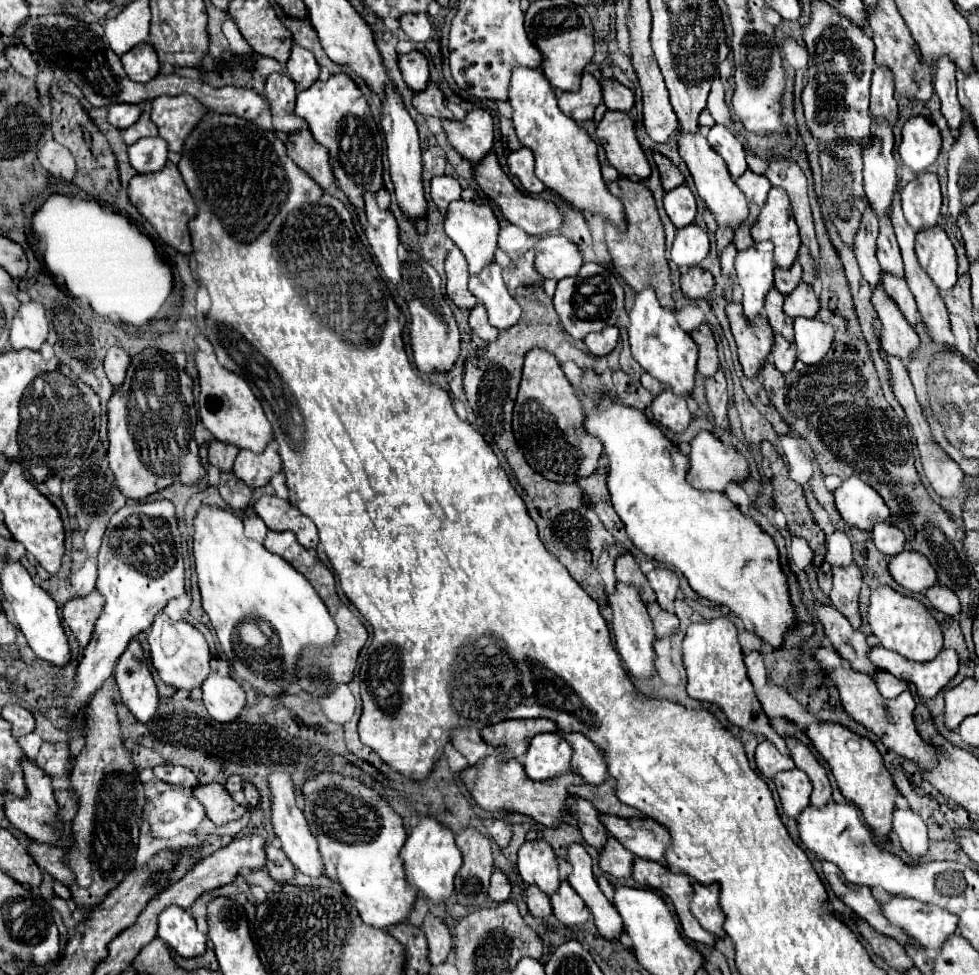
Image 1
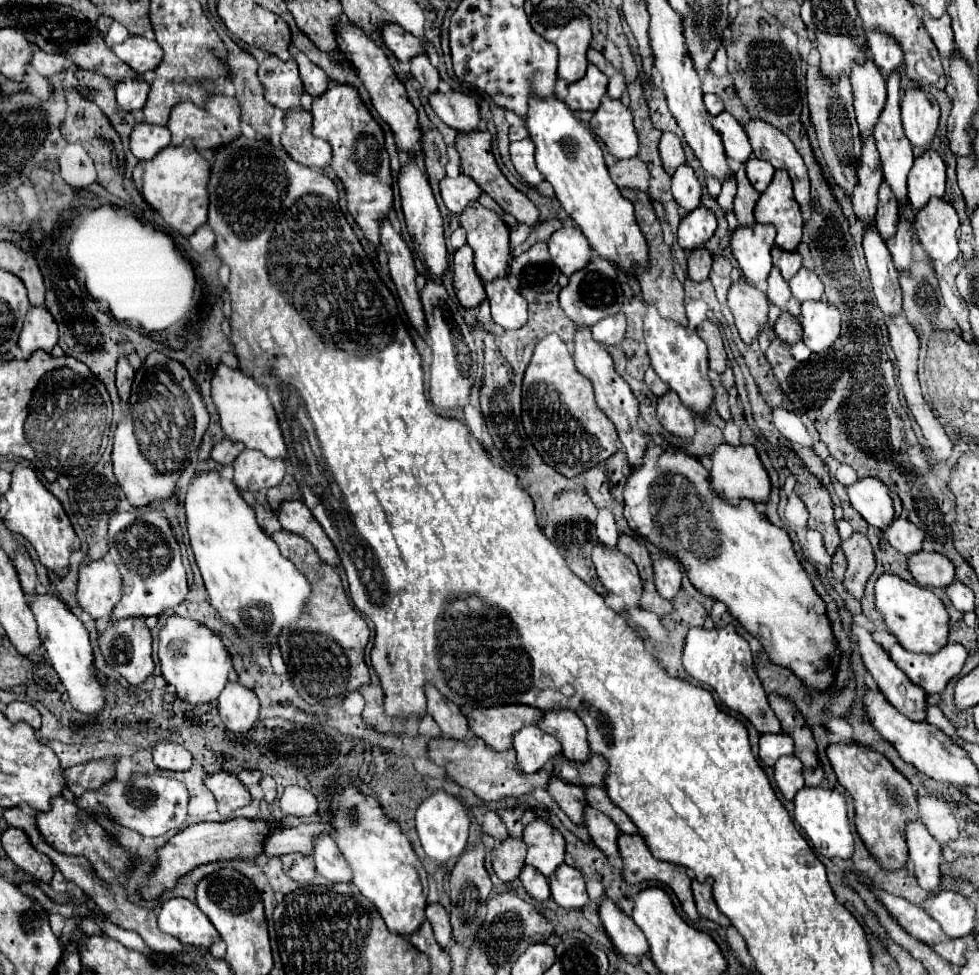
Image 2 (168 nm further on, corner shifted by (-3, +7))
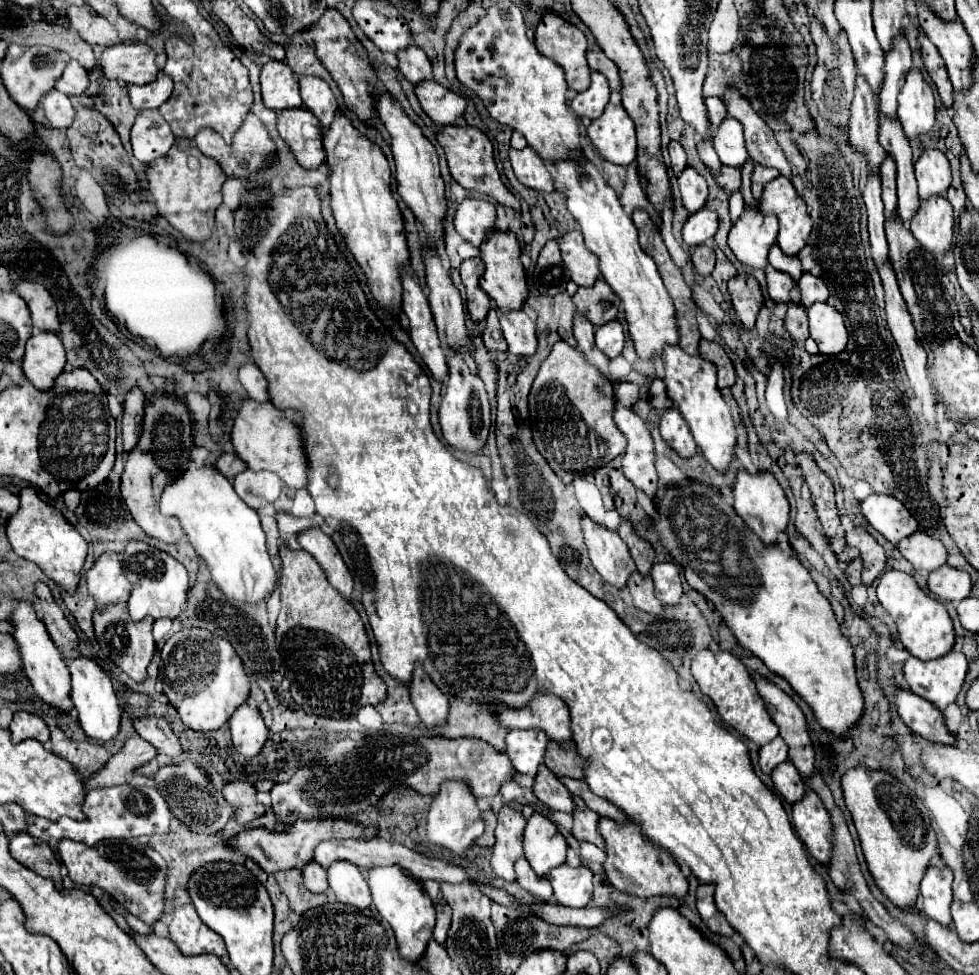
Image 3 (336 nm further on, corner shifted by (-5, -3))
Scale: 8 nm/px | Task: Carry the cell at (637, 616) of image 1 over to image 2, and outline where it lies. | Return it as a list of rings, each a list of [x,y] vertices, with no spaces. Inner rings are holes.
[[[595,545],[593,563],[607,591],[623,597],[625,605],[639,607],[643,583],[637,567],[633,565],[633,561],[629,561],[629,557],[625,557],[617,549],[605,549],[601,545]]]

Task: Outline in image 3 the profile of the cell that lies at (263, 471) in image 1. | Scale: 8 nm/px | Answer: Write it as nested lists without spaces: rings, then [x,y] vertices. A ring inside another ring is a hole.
[[[245,469],[233,479],[237,495],[253,509],[259,509],[267,503],[273,503],[281,493],[281,479],[271,471],[251,471]]]

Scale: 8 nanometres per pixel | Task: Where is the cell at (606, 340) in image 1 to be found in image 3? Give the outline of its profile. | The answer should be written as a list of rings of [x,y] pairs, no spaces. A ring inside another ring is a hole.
[[[611,321],[611,323],[597,327],[595,329],[595,343],[609,359],[619,357],[623,351],[623,343],[625,343],[623,325],[619,321]]]

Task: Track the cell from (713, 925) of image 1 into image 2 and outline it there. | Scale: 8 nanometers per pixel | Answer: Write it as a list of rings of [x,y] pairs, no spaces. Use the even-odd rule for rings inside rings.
[[[707,879],[705,883],[693,881],[693,895],[695,895],[697,911],[699,911],[701,917],[705,917],[705,919],[711,919],[711,921],[715,921],[715,923],[721,925],[721,927],[729,927],[731,921],[729,921],[729,919],[719,911],[719,907],[715,905],[715,899],[713,899],[713,893],[711,893],[711,885],[713,885],[713,879]]]

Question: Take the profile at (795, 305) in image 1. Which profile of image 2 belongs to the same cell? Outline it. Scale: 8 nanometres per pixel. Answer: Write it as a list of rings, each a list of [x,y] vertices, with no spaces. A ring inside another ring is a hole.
[[[805,267],[789,281],[789,287],[791,287],[793,297],[799,299],[801,303],[803,301],[817,301],[823,295],[821,279],[813,271],[809,271]]]

